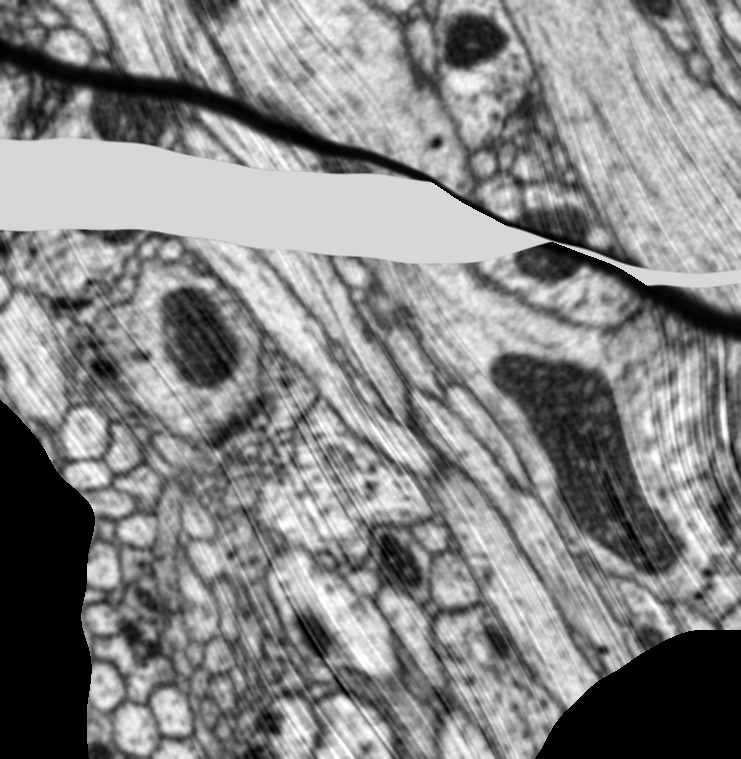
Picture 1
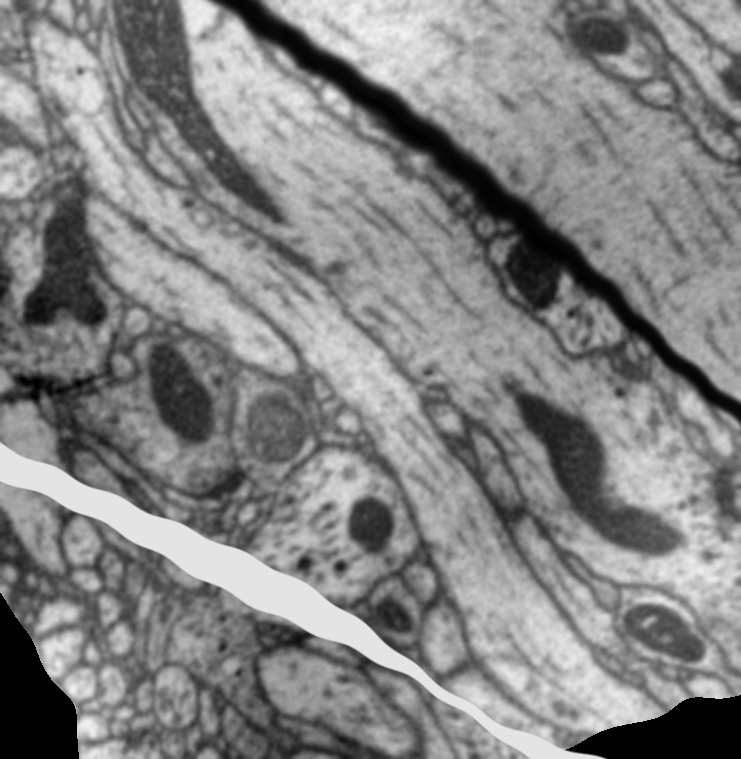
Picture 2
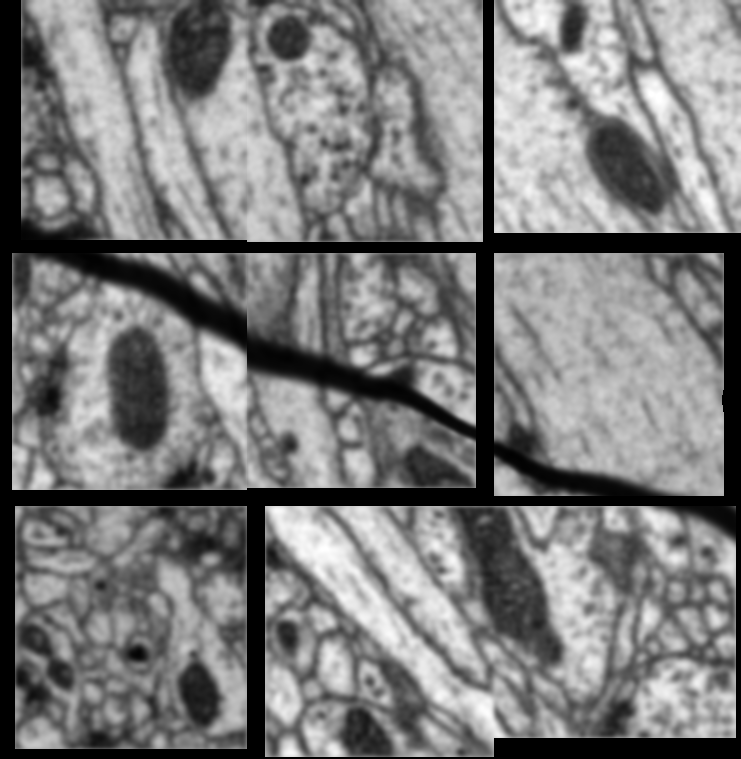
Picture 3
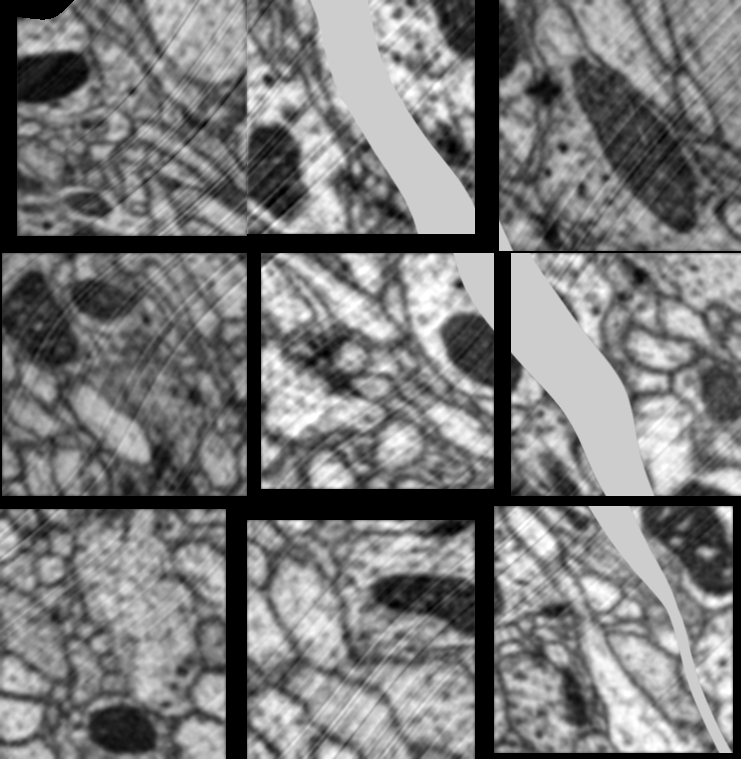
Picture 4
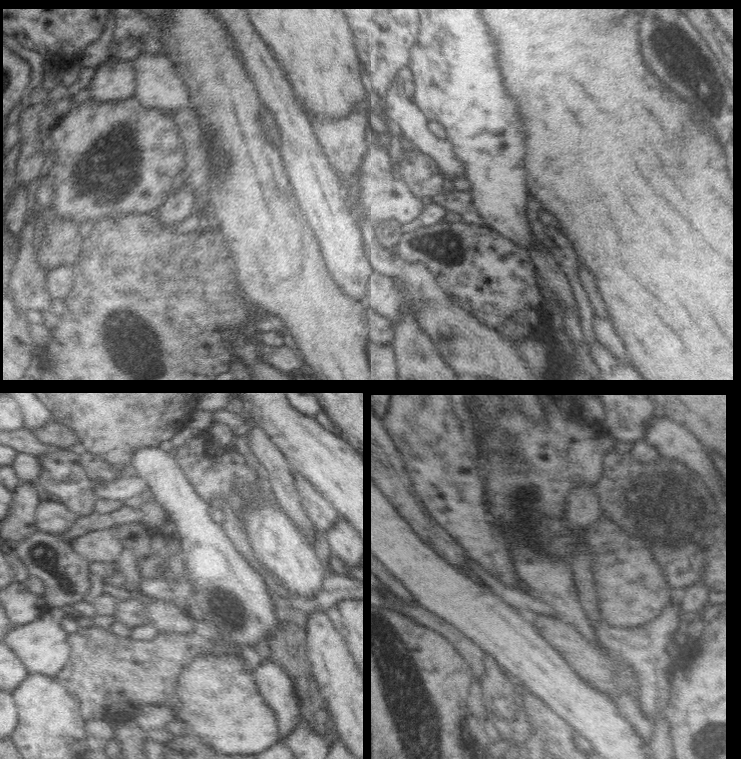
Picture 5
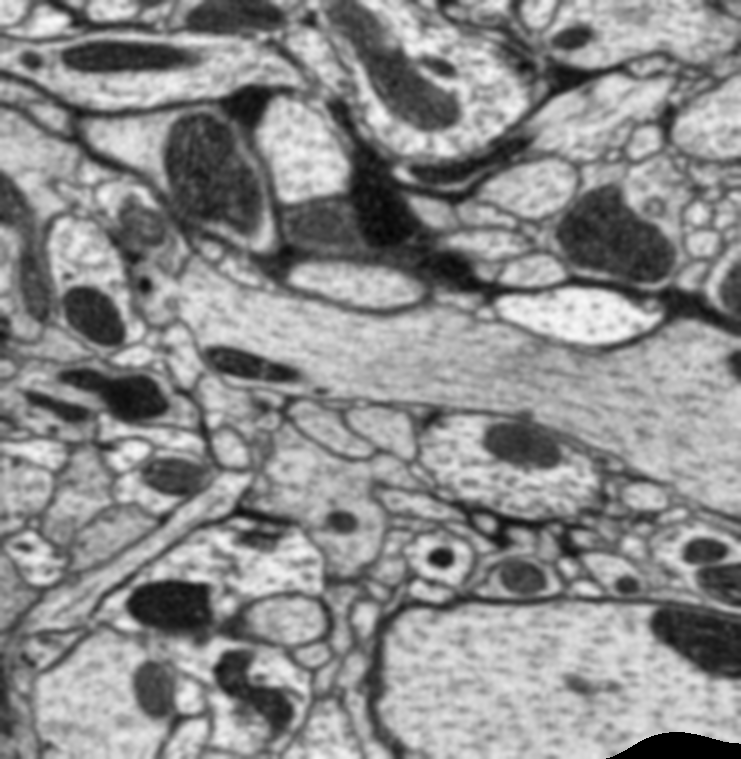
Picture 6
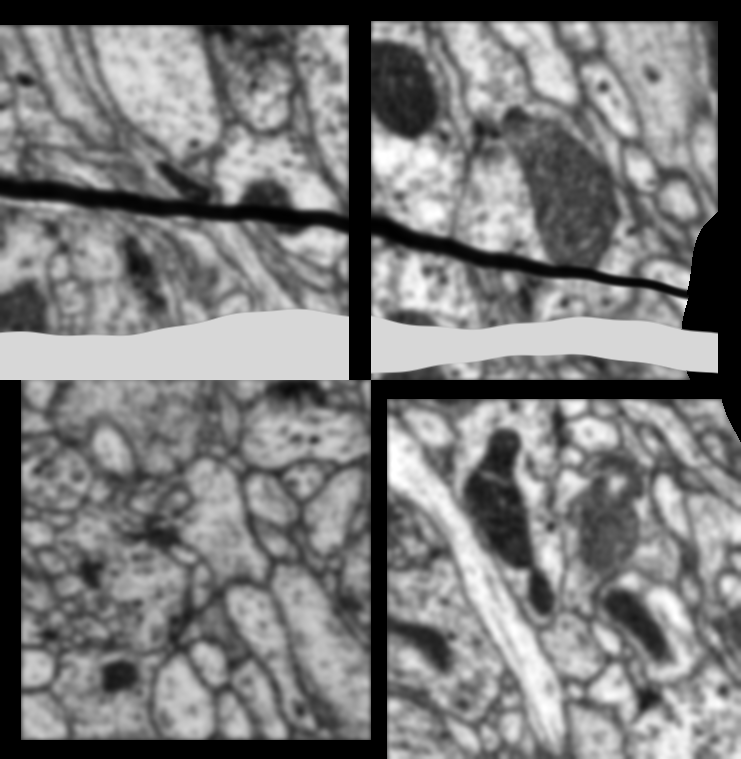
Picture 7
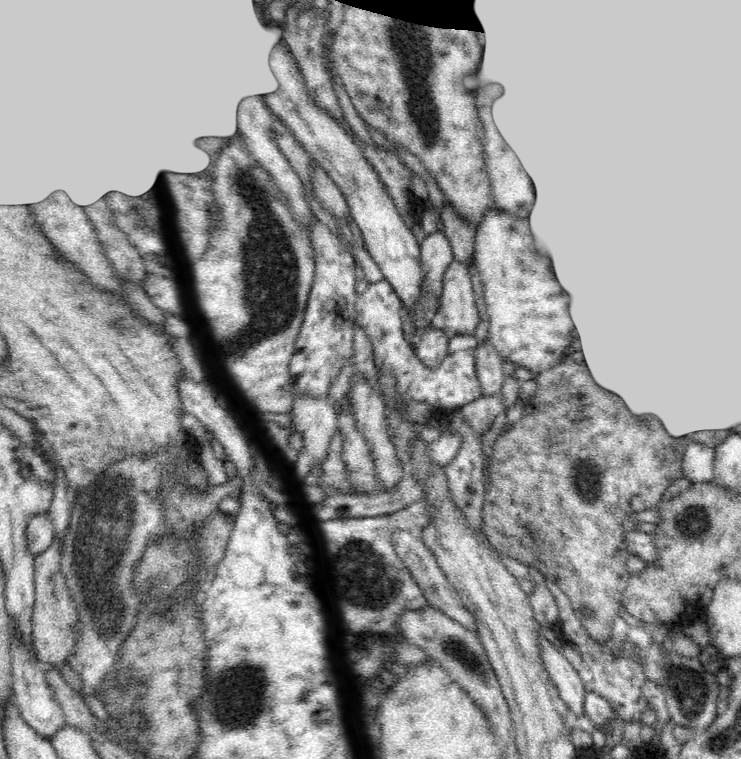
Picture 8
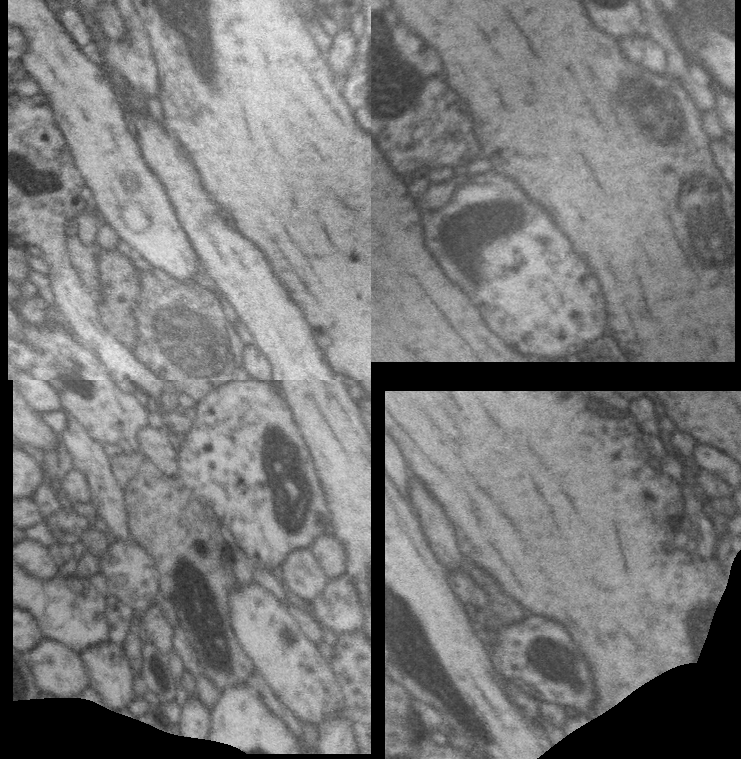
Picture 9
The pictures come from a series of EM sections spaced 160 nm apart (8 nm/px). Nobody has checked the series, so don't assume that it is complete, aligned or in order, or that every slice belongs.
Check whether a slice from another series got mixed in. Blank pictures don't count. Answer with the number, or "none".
6

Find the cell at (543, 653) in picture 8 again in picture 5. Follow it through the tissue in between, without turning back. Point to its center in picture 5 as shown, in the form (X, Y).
(156, 83)

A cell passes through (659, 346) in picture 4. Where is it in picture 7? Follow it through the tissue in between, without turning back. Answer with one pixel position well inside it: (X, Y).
(591, 434)

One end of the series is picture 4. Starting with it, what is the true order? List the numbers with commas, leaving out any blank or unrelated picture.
4, 7, 8, 5, 3, 1, 2, 9

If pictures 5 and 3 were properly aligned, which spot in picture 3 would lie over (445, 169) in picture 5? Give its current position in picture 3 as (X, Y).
(389, 296)

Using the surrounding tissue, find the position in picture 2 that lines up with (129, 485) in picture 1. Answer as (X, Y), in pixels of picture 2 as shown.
(111, 587)

